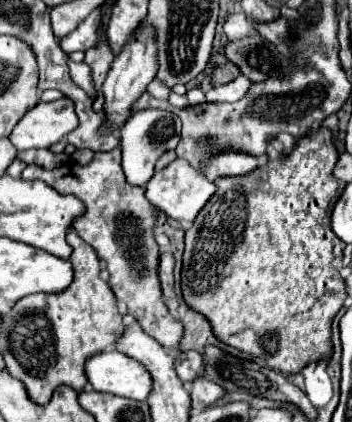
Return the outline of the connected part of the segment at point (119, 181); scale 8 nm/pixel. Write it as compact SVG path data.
M121 150L95 152L89 164L81 166L73 160L65 162L59 168L45 170L37 164L29 164L23 170L25 180L43 180L61 194L77 194L87 210L75 224L77 234L91 244L99 258L107 262L109 286L115 292L117 300L125 304L127 312L141 324L145 334L155 338L159 344L177 350L177 344L183 336L183 324L179 324L167 310L161 298L159 284L159 246L153 238L153 228L157 224L159 210L145 198L145 188L127 184L121 170Z

